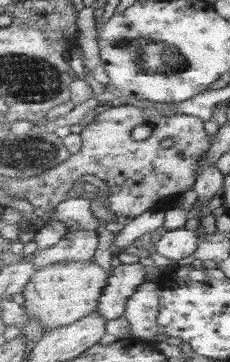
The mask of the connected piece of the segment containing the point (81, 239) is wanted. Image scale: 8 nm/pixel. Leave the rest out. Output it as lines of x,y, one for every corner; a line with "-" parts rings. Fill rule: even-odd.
96,230
68,231
54,247
34,251
30,257
36,265
43,268
57,263
93,261
92,257
98,251
98,241
100,239

